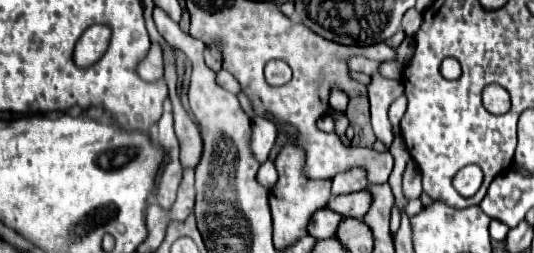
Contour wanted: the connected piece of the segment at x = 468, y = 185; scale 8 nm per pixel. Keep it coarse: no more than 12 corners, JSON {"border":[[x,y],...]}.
{"border":[[477,165],[462,168],[453,186],[464,197],[480,188],[483,172]]}

